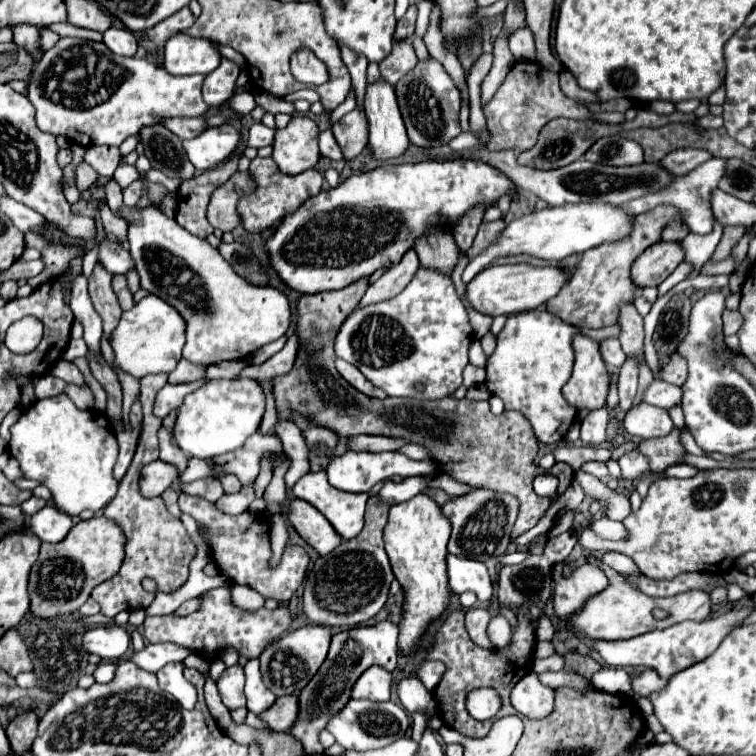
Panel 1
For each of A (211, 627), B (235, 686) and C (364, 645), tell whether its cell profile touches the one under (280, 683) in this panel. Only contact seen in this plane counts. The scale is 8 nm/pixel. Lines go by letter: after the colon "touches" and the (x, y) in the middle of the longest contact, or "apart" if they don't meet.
A: touches (269, 644)
B: apart
C: touches (321, 664)

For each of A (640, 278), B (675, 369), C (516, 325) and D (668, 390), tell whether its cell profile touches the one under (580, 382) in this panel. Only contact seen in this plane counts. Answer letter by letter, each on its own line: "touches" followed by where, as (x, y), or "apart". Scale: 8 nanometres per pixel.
A: apart
B: apart
C: touches (569, 375)
D: apart

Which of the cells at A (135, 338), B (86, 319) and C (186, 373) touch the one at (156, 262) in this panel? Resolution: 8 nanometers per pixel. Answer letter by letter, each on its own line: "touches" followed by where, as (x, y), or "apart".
A: touches (179, 313)
B: apart
C: touches (193, 362)

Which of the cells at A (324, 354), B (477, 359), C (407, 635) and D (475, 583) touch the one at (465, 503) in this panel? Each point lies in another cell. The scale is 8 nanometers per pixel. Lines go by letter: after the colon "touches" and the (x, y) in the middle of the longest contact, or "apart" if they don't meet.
A: touches (507, 493)
B: apart
C: touches (451, 527)
D: touches (466, 558)

